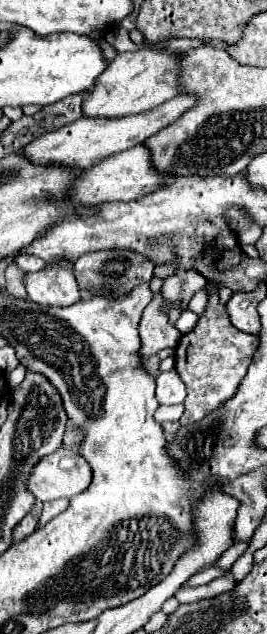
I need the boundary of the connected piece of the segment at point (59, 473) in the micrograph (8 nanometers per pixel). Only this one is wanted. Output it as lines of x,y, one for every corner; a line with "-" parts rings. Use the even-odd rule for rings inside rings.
59,448
57,452
49,454
49,456
43,456
35,466
33,466
33,472
29,476
29,492
35,494
37,500
41,502
49,502
49,500
57,500
57,498
71,498
71,496
77,496
81,492
85,492
91,484
91,468
87,464
87,460
71,450
65,450
65,448

